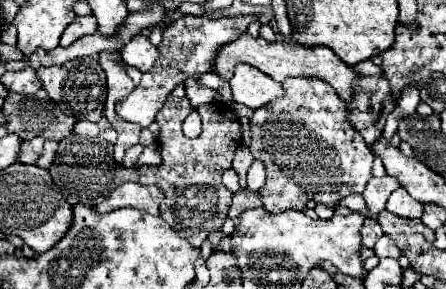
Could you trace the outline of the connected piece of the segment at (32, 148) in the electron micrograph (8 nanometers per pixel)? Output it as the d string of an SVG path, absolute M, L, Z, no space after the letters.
M36 136L32 140L22 140L22 148L18 150L18 162L22 164L36 164L38 156L42 154L42 144L44 144L44 138L42 136Z

